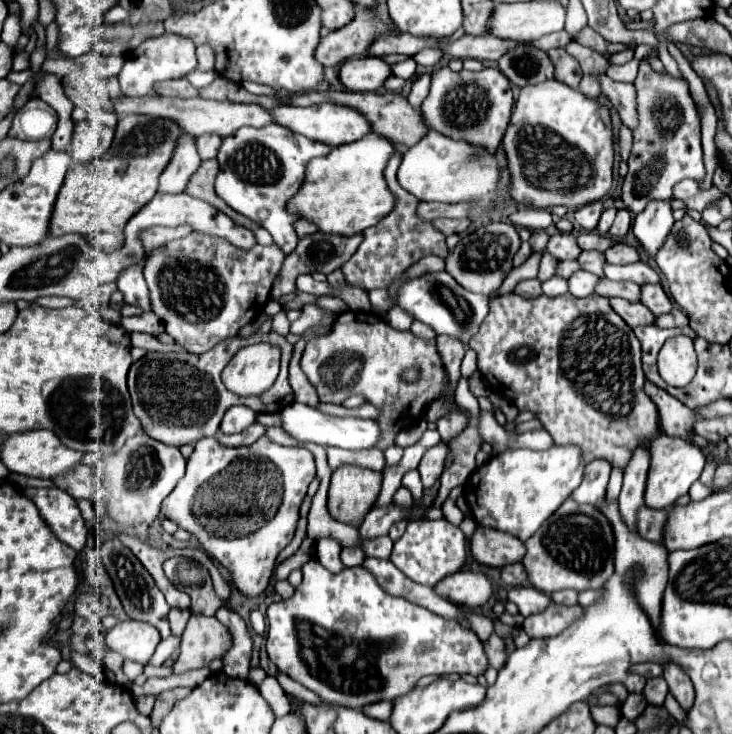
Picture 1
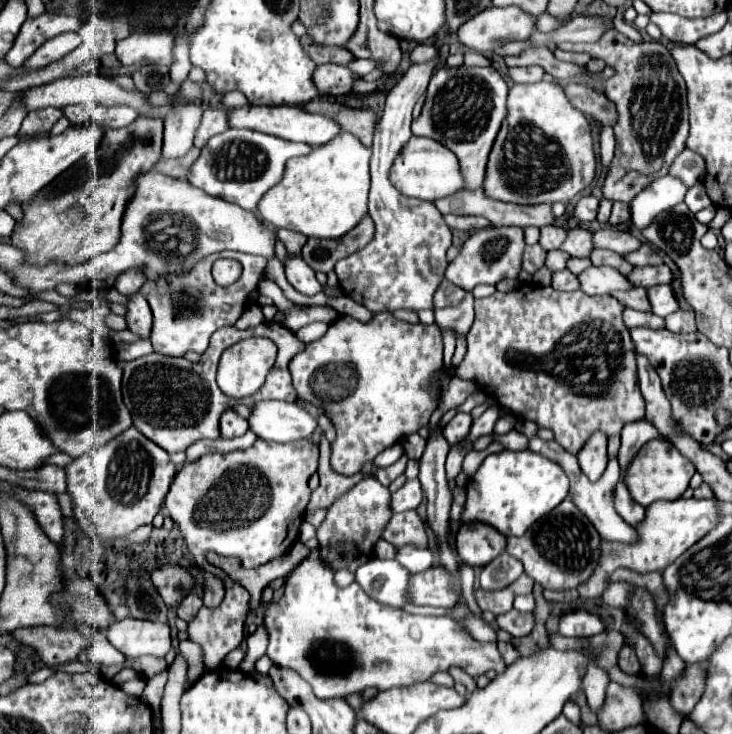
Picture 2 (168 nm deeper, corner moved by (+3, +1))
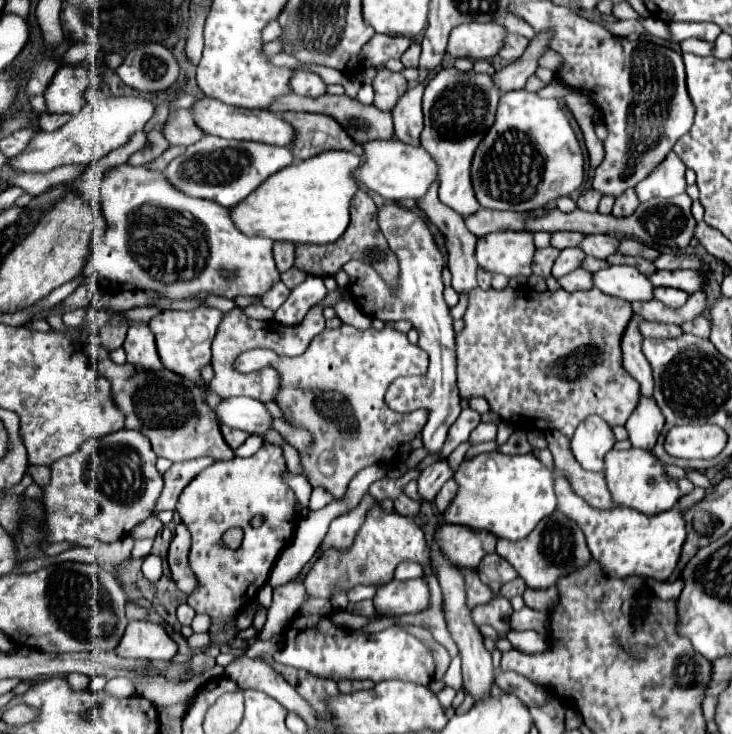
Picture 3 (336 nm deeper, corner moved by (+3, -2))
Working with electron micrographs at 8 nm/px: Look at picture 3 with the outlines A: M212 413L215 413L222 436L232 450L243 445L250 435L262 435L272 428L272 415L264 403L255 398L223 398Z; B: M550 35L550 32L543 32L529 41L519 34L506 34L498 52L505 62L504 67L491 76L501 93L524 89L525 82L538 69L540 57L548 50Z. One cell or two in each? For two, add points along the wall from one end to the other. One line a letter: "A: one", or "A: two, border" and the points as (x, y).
A: two, border (220, 425), (226, 424), (229, 427), (243, 430), (249, 435)
B: two, border (529, 41), (519, 57), (505, 63)

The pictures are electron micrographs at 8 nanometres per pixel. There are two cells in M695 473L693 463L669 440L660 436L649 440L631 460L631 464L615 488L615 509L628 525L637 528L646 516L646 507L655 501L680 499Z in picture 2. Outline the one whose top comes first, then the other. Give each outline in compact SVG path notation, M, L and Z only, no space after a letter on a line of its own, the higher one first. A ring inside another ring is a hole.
M659 436L649 440L641 447L634 459L631 460L622 479L629 488L630 495L639 505L646 508L655 501L680 499L683 492L689 487L689 481L695 473L696 469L693 463L683 456L669 440Z
M623 479L619 480L615 488L615 509L628 525L637 528L645 516L646 508L639 505L635 498L630 495L629 488Z

